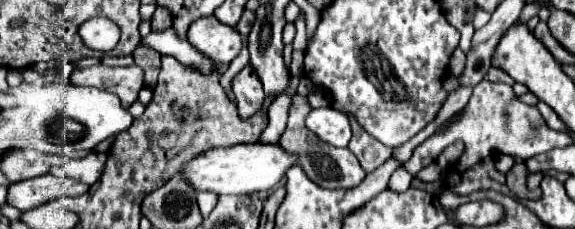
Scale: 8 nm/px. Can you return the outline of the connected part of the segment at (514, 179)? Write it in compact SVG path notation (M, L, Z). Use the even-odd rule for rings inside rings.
M524 162L512 166L512 170L506 174L506 182L508 182L510 192L516 198L530 198L530 200L532 198L540 198L540 194L542 194L540 188L536 188L536 190L528 190L526 188L526 174L528 174L528 170L526 170Z

